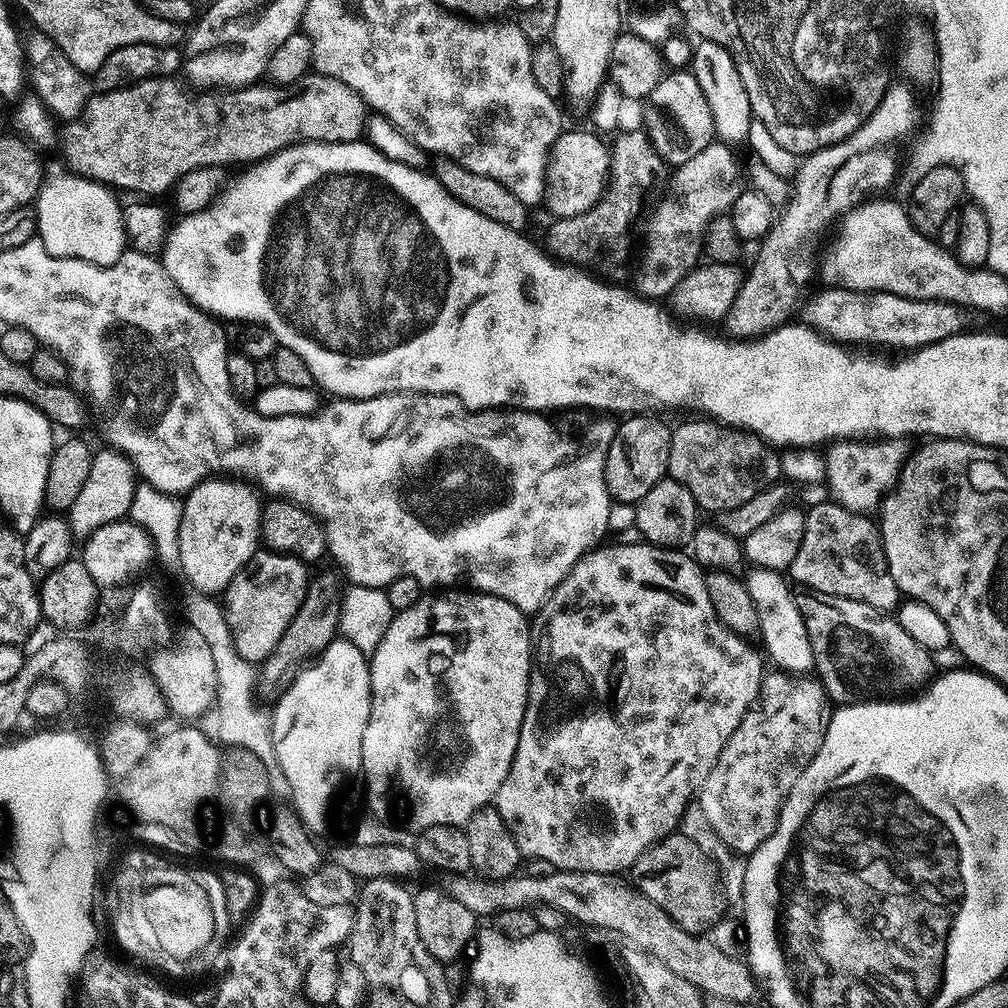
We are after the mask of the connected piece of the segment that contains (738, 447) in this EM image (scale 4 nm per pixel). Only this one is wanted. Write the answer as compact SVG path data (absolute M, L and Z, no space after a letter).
M708 419L688 420L672 428L667 475L690 490L697 509L719 514L750 502L754 494L781 479L780 452L746 427Z

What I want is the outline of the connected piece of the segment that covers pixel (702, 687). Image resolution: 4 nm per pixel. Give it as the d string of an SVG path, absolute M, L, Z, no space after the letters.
M647 542L607 544L584 553L531 621L534 651L532 675L528 678L528 705L522 718L518 746L514 750L514 762L494 801L494 807L498 814L502 814L521 857L545 860L565 872L624 874L647 848L673 835L679 829L676 827L688 803L691 800L693 803L710 770L714 770L722 746L726 746L730 734L738 730L749 708L760 699L760 686L766 675L765 657L759 652L760 657L745 637L730 631L718 614L714 614L710 594L706 594L705 573L687 551Z

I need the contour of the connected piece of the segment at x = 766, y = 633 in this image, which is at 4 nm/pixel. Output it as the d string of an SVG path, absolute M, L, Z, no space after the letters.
M754 566L749 570L744 581L758 610L760 639L764 642L769 661L773 661L773 665L781 671L807 673L813 667L812 647L789 579L779 569Z

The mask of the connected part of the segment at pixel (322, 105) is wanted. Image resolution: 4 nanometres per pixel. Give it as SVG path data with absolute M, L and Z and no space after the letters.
M309 74L304 76L298 82L294 82L293 84L274 84L271 82L257 82L247 88L238 88L235 90L204 90L199 94L193 94L187 87L179 88L176 85L177 81L172 78L153 78L150 80L140 80L136 84L131 84L130 86L126 86L125 88L119 88L118 90L110 90L109 92L96 92L95 94L89 95L88 101L86 102L86 106L82 111L80 111L79 116L76 117L75 120L67 121L63 125L64 128L59 129L58 132L58 140L60 136L60 152L64 155L64 160L68 163L67 171L69 173L75 174L77 176L84 176L88 180L96 180L99 184L107 184L111 186L113 189L121 190L120 188L125 188L128 192L136 192L132 194L139 194L144 198L156 198L156 195L159 192L167 193L173 185L176 184L176 180L178 178L182 178L182 174L190 174L190 170L198 170L199 168L218 168L223 169L225 167L224 164L240 164L239 166L247 166L257 160L264 160L267 156L272 156L275 152L280 152L284 148L289 148L290 145L297 142L307 142L309 140L313 140L314 142L326 142L327 144L350 144L356 141L359 141L361 137L365 135L365 125L368 123L370 117L370 109L367 104L364 103L364 100L356 93L350 86L346 86L346 82L338 82L338 78L330 78L329 76L322 76L319 74Z

